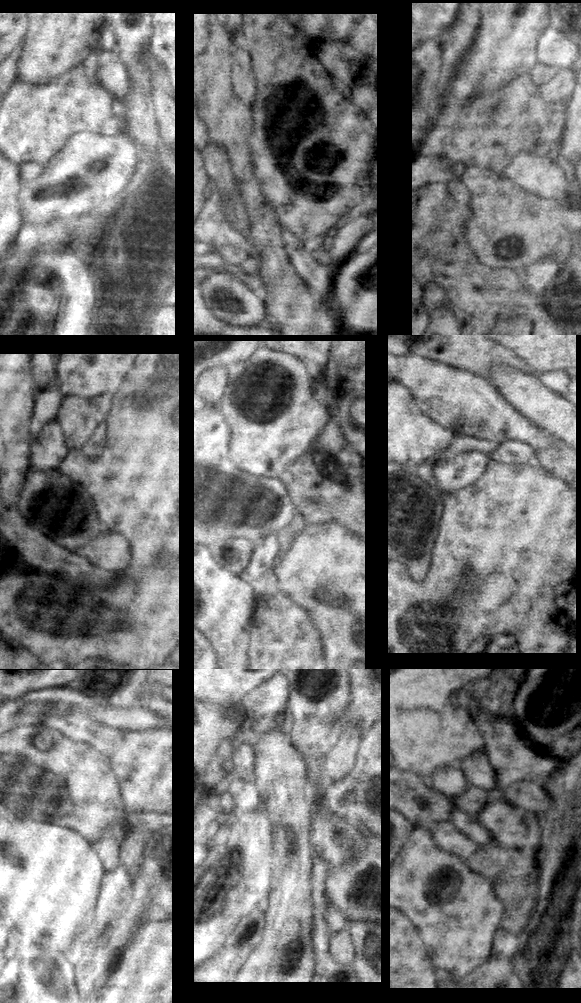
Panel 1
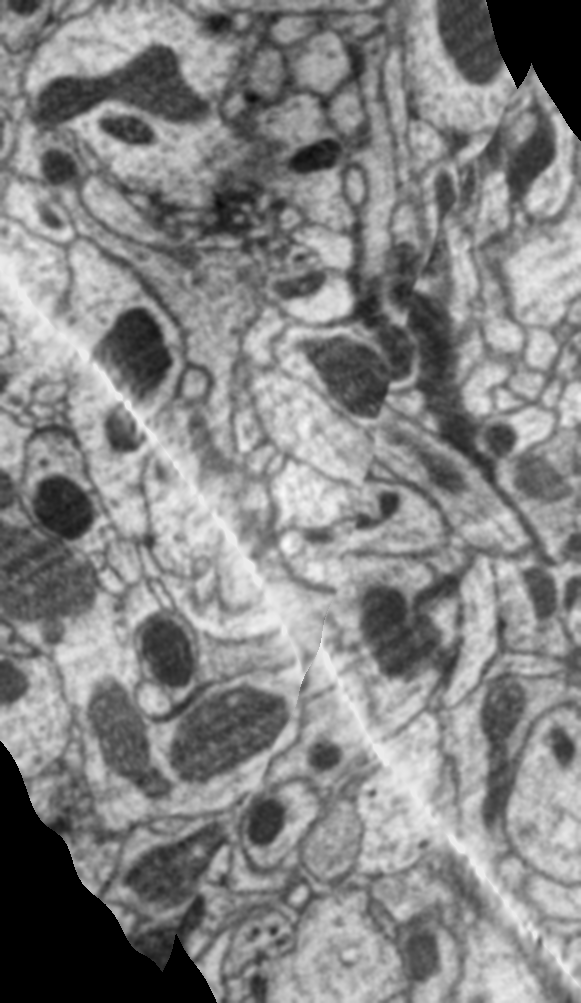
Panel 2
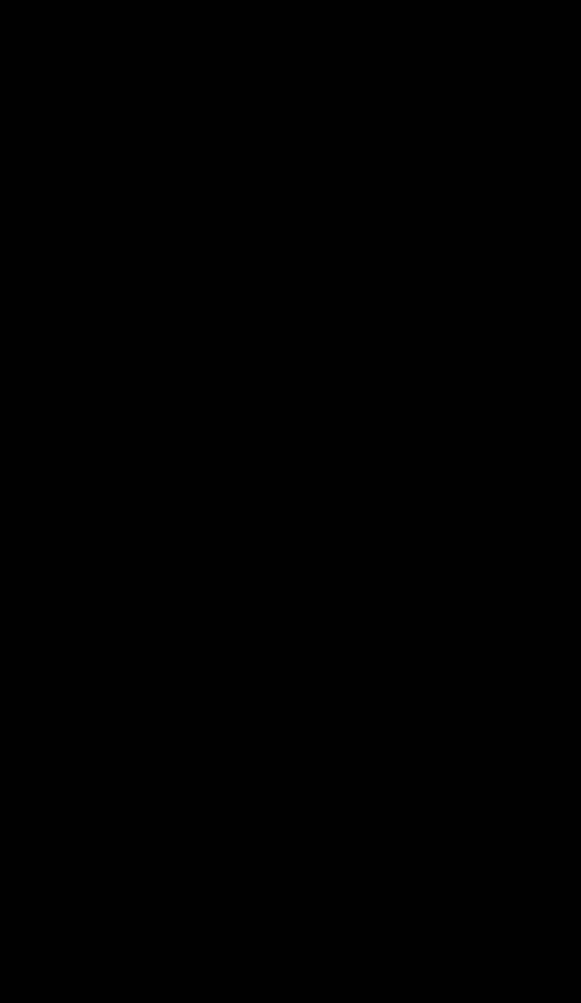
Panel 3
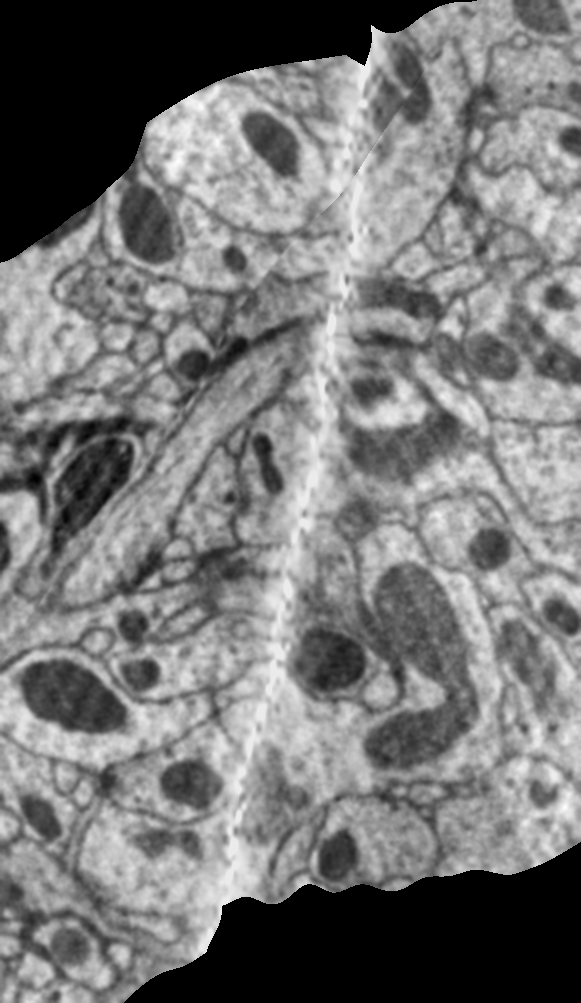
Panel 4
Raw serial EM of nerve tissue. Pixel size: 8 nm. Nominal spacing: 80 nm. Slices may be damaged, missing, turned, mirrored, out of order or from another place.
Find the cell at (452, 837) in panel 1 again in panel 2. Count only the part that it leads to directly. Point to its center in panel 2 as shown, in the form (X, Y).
(576, 406)

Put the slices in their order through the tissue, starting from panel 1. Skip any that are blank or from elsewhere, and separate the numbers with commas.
1, 4, 2

